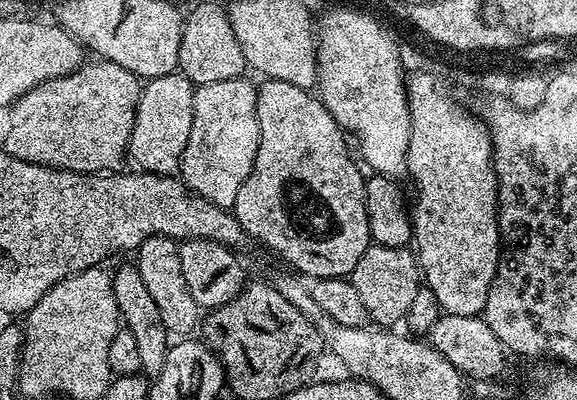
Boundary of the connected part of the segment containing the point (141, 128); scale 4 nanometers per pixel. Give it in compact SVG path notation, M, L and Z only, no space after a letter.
M174 72L169 75L152 77L141 91L134 127L130 136L128 155L140 165L142 171L152 174L174 175L180 167L185 146L193 124L193 98L195 86L186 77Z

